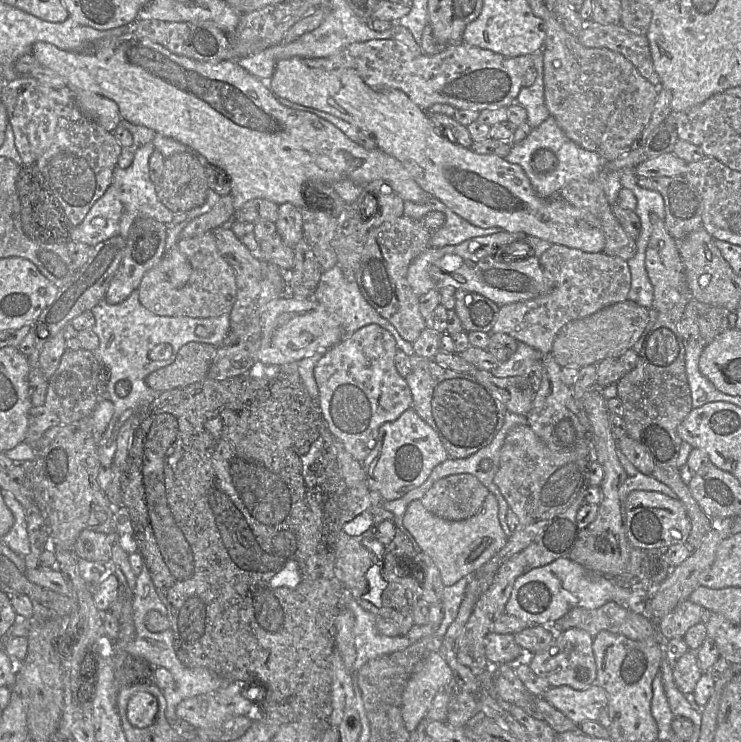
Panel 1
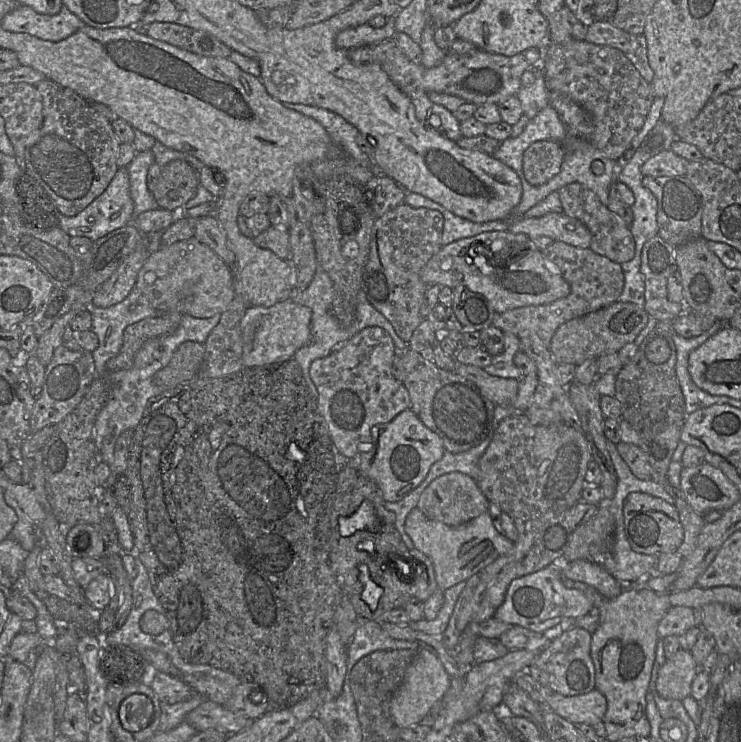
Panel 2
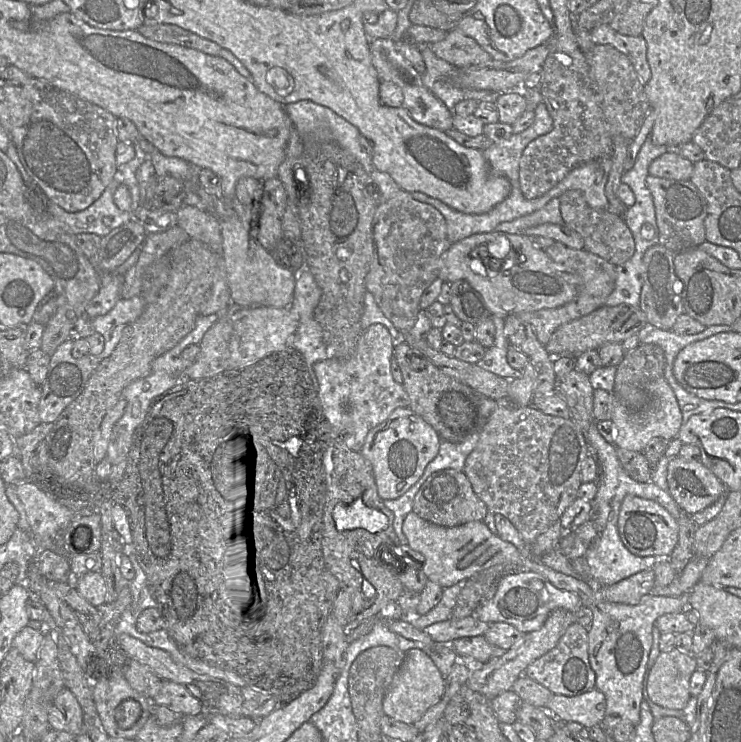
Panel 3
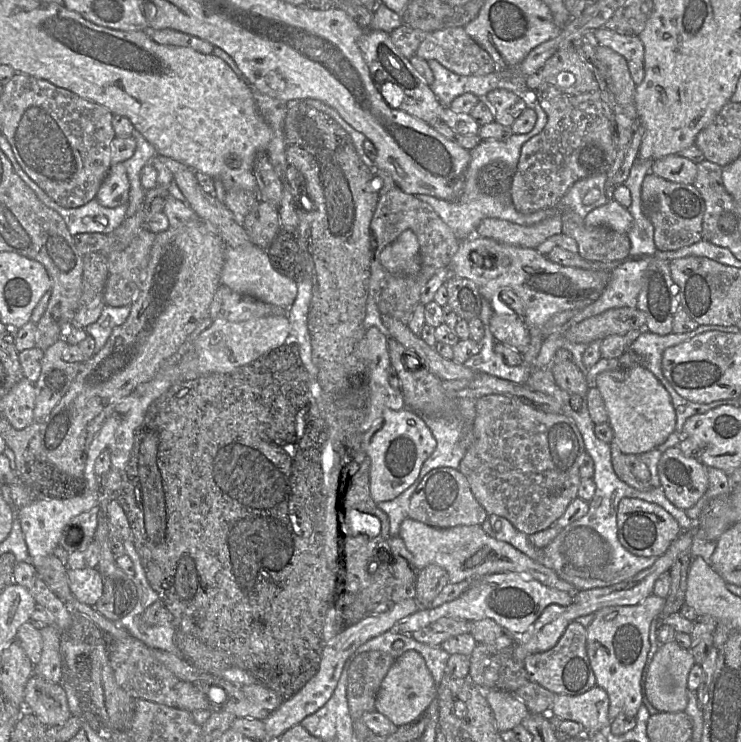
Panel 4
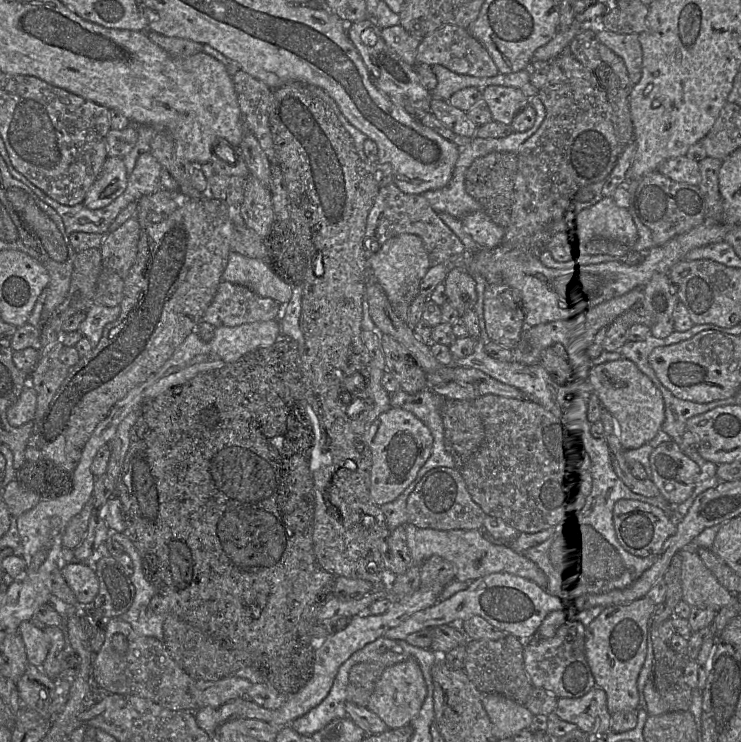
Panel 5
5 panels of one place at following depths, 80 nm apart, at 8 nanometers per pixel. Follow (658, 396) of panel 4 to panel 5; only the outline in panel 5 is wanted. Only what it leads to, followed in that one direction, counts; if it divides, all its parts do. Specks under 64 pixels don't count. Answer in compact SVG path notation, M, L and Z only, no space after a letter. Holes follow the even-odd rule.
M620 359L597 366L590 366L589 362L587 381L591 392L614 418L624 450L637 449L648 444L661 430L665 419L662 394L634 362Z

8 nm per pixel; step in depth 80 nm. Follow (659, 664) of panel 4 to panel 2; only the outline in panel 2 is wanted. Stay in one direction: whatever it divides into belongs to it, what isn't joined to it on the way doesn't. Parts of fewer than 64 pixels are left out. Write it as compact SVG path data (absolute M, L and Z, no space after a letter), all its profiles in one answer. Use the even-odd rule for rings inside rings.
M679 649L661 666L656 693L666 699L683 701L691 696L692 682L699 669L691 652Z

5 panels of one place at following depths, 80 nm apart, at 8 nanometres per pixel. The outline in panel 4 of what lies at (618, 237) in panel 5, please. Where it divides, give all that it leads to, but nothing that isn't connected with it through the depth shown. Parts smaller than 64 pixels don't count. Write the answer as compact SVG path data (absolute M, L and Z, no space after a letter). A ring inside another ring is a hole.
M614 199L591 212L585 218L587 226L605 226L619 233L628 233L633 224L629 210Z

